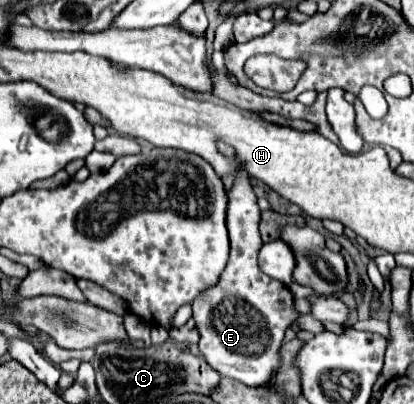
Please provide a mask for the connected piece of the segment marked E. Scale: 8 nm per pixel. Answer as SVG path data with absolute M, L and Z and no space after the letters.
M239 171L235 175L235 187L229 191L227 207L227 229L231 239L229 263L217 287L211 287L193 301L193 319L201 335L199 351L203 359L221 377L241 381L249 387L265 387L277 375L285 331L299 317L289 287L261 273L257 265L257 255L263 247L259 217L261 211L253 187L245 171Z

